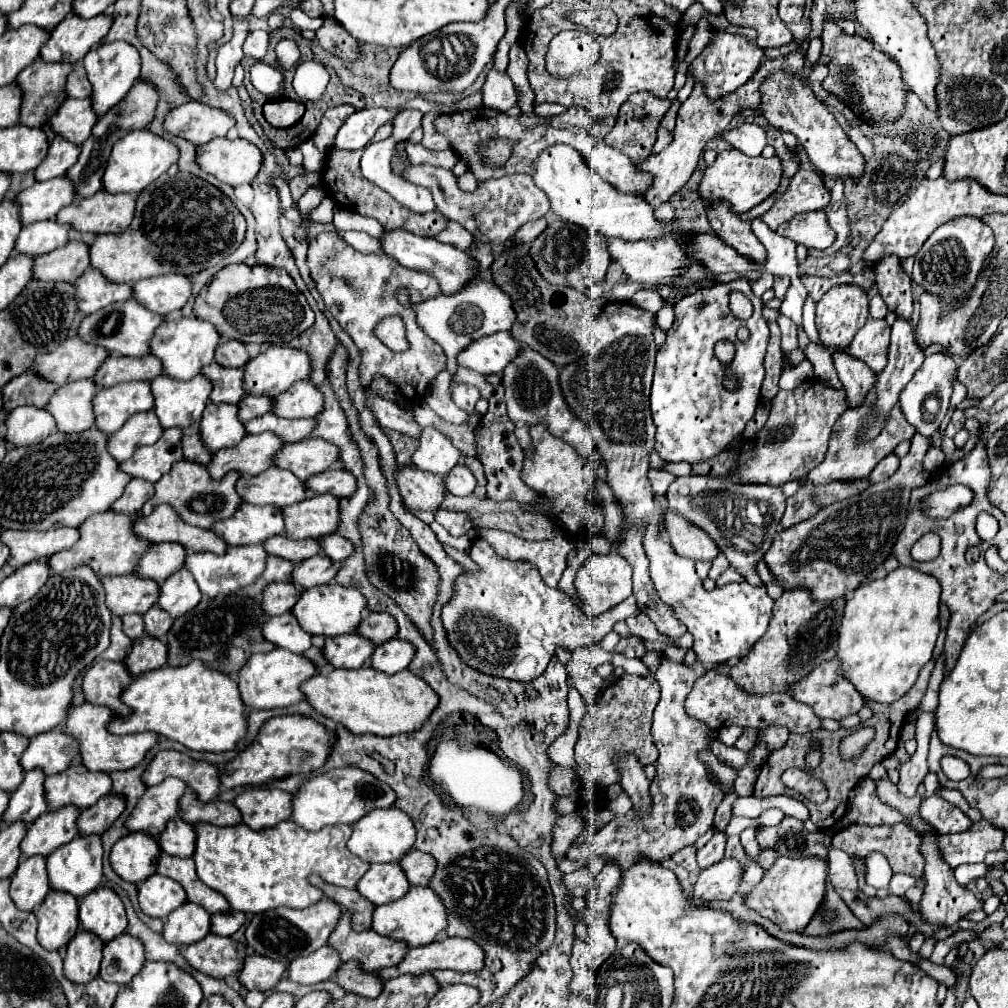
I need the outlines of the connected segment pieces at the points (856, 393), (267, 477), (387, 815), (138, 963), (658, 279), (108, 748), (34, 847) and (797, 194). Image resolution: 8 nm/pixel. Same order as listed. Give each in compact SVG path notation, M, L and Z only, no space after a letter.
M835 350L833 362L837 368L839 380L847 390L849 406L857 406L865 398L867 390L875 384L877 376L873 374L873 370L869 370L869 366L865 366L865 362L861 362L859 358L853 358L845 350Z
M269 468L257 476L243 476L237 482L237 492L251 504L273 504L279 508L301 502L309 496L303 480L285 468Z
M391 806L391 808L371 810L369 814L365 814L365 818L357 820L353 824L353 834L347 842L347 848L369 864L399 862L403 858L403 854L413 848L413 842L415 842L415 826L413 826L411 818L397 806Z
M121 934L121 938L105 944L99 974L107 982L117 982L125 986L141 970L143 964L145 954L141 942L137 942L137 938L133 938L131 934Z
M665 236L661 240L639 240L639 242L627 242L627 240L619 240L619 238L609 238L609 254L615 262L621 264L623 272L629 276L627 284L614 286L608 301L625 302L630 301L631 296L641 290L644 284L647 286L657 286L657 284L671 284L675 282L679 276L685 274L685 270L689 270L689 266L693 264L693 258L689 254L685 254L671 236Z
M81 704L71 706L69 716L65 722L65 732L73 734L81 744L81 756L83 764L89 770L101 770L101 772L113 772L113 770L131 770L133 766L139 766L145 758L145 752L149 752L157 742L159 734L127 734L127 736L115 736L109 734L107 724L115 718L111 710L105 710L105 706L93 706L93 704Z
M73 806L57 810L57 814L41 814L27 828L27 836L21 842L21 852L25 856L49 856L61 844L73 840L77 836L77 814L79 810L73 810Z
M801 168L787 192L781 196L781 200L777 200L773 204L773 208L769 212L765 212L761 218L765 224L769 224L771 230L777 230L783 222L787 222L789 218L793 218L799 212L809 212L809 210L821 210L829 204L831 200L831 192L825 186L823 178L819 172L815 170L807 170Z

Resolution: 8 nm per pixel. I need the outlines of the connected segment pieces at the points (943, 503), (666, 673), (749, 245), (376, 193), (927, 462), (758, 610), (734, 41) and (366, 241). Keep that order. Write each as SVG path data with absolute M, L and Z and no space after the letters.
M947 486L945 490L935 490L921 500L921 510L927 518L949 518L957 510L973 502L973 490L967 486Z
M667 658L659 664L657 682L661 684L661 698L653 714L651 728L659 750L659 760L655 762L657 774L649 788L653 812L641 818L637 818L637 814L615 818L591 840L591 854L603 856L605 862L615 862L621 870L629 870L629 866L639 858L649 858L649 862L659 864L681 848L695 844L695 840L713 826L715 808L725 796L721 784L709 776L707 764L699 760L699 752L711 748L711 734L717 730L705 726L699 718L689 718L689 714L685 714L685 698L697 678L699 676L693 668L675 664Z
M721 202L721 206L709 206L707 218L711 222L711 228L715 234L729 246L733 246L739 254L765 262L765 248L757 240L757 236L751 230L751 222L745 222L741 214L733 214L729 210L729 202Z
M329 148L329 152L325 154L323 170L321 170L321 186L329 198L333 198L339 206L349 208L357 214L377 218L385 230L403 228L403 230L409 230L411 234L419 234L419 236L437 236L445 228L445 224L447 224L445 216L417 214L417 212L409 210L407 206L399 204L397 200L393 200L387 192L383 192L373 182L365 180L361 174L361 168L359 168L361 154L363 154L363 150L333 150L333 148Z
M939 446L930 448L928 456L923 459L923 468L926 472L932 472L945 462L945 454Z
M657 524L647 526L643 540L647 558L651 562L649 574L653 586L659 598L675 610L677 618L693 634L693 650L703 664L703 672L715 670L729 660L745 658L745 654L749 654L755 642L765 634L771 620L771 610L775 602L769 598L765 584L751 586L747 582L731 582L721 588L715 588L713 592L707 592L695 572L695 562L677 556L669 540L659 532Z
M715 30L715 34L709 40L709 44L693 60L691 72L695 76L695 82L703 82L705 84L707 96L717 100L717 98L733 92L737 86L745 84L753 76L753 72L759 68L763 56L765 56L765 50L759 48L757 44L753 44L751 40L747 40L745 36L731 34L731 32L725 32L725 30Z
M349 230L349 232L345 232L343 234L343 240L349 244L349 246L353 246L357 252L361 252L361 254L375 254L375 256L387 256L385 252L383 252L383 248L381 248L381 244L375 240L375 238L371 238L371 236L367 236L365 232L357 232L357 230Z

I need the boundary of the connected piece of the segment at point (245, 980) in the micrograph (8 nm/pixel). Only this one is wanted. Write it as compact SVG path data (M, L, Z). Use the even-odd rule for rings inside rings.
M259 954L247 956L243 970L239 972L239 980L247 990L271 990L277 986L277 982L285 976L287 964L277 962L273 958L265 958Z

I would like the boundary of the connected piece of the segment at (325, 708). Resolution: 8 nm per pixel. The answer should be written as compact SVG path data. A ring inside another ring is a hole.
M361 666L357 670L335 668L329 674L317 674L301 684L301 692L317 712L341 722L351 732L385 738L419 730L439 702L437 692L411 670L389 676L371 666Z

